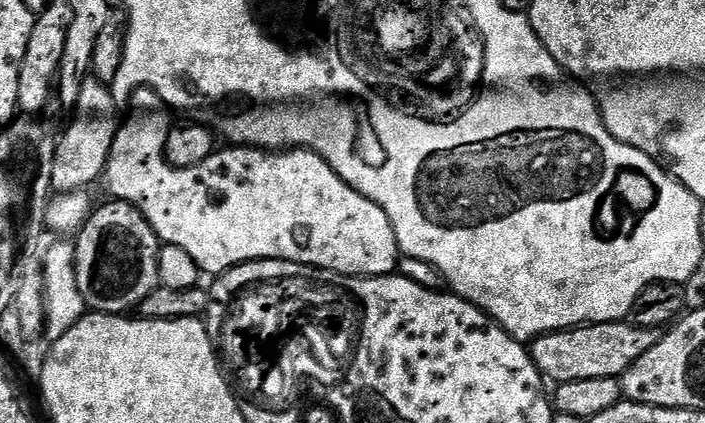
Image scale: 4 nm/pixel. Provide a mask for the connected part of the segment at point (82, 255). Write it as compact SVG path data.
M115 198L95 209L88 221L84 223L75 237L76 273L78 274L78 290L82 290L82 298L89 309L109 314L128 314L139 309L142 301L155 288L161 287L159 258L162 242L156 237L156 231L150 226L147 218L132 204Z

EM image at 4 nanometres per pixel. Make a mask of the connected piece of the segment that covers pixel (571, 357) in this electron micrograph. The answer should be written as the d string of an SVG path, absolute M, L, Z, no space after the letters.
M633 322L585 324L538 336L531 341L530 351L541 376L556 384L574 382L578 378L620 378L628 367L642 358L642 354L646 354L646 350L650 350L650 346L658 346L661 335L660 328L641 328Z

